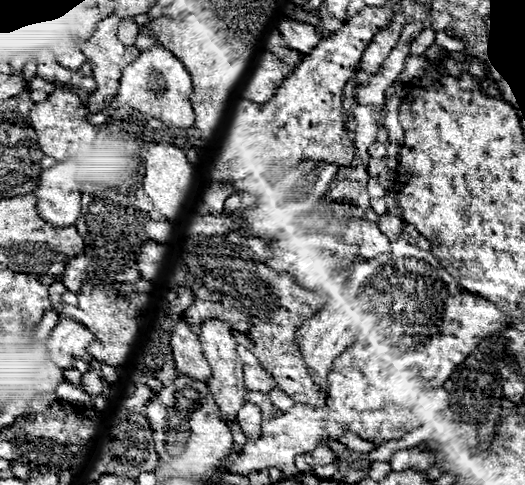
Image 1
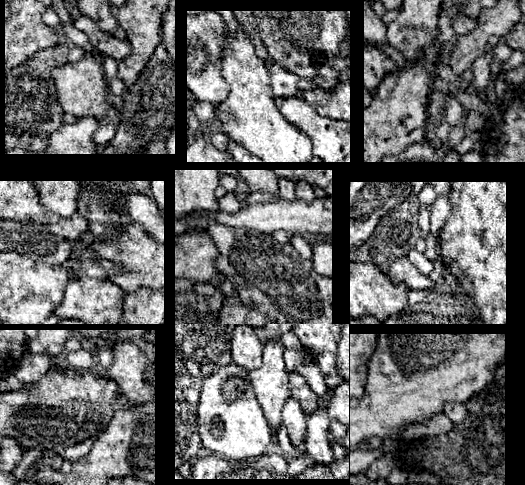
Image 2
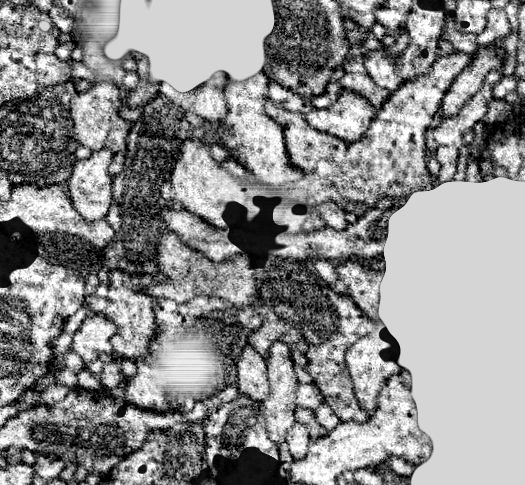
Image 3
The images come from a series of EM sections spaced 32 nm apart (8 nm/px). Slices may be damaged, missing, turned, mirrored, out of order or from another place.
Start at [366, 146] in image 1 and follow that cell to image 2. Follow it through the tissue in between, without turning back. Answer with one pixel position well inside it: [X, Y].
[454, 113]

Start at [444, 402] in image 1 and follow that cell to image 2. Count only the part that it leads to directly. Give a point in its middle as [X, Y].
[458, 413]

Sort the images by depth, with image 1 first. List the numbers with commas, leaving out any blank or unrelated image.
1, 3, 2

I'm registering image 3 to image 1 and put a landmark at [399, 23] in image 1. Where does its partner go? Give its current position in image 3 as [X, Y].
[483, 67]

